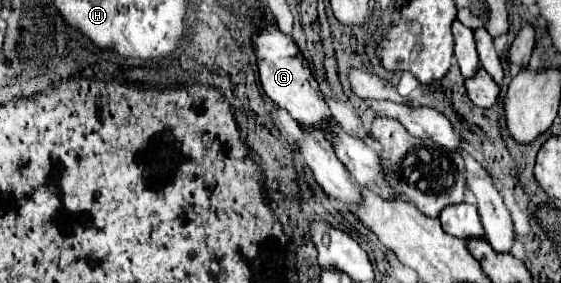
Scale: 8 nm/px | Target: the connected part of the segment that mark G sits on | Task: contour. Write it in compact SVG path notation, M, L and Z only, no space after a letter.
M276 22L268 24L260 32L252 34L252 48L256 52L258 60L258 74L260 74L260 84L264 92L288 114L298 122L306 126L324 126L324 120L330 118L330 110L324 104L324 96L318 90L316 80L312 78L312 72L308 68L306 58L300 54L298 44L294 38L278 28Z

